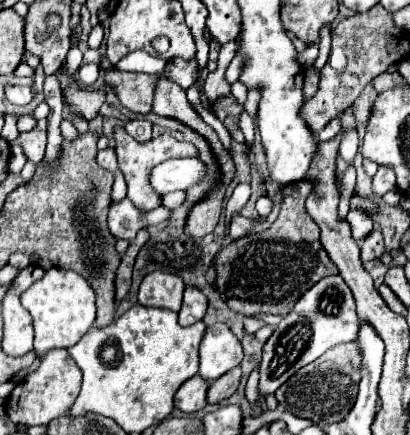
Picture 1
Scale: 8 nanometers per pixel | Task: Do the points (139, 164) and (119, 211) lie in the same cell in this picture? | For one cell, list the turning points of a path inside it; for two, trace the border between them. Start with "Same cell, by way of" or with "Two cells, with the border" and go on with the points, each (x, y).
Two cells, with the border (127, 197), (132, 201), (132, 204), (134, 204), (134, 206), (143, 213), (148, 213), (149, 211), (155, 210), (156, 208), (161, 208), (162, 206)

